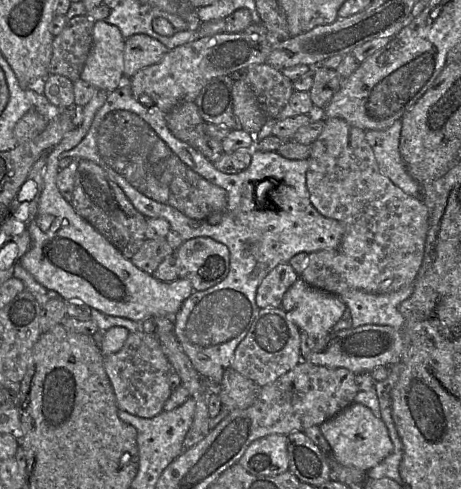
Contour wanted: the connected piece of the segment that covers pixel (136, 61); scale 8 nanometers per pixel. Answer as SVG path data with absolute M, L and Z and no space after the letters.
M135 34L125 39L123 73L126 79L139 70L160 62L168 48L160 41L145 35Z

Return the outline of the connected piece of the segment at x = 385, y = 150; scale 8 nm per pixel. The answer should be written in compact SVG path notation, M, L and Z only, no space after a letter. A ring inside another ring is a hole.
M401 118L385 130L366 130L365 139L372 148L379 169L397 187L412 196L420 196L421 187L407 172L399 151Z

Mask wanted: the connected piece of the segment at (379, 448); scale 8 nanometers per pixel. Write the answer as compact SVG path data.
M360 403L351 404L336 416L323 422L319 428L330 445L329 456L336 464L367 472L393 451L393 443L383 420Z

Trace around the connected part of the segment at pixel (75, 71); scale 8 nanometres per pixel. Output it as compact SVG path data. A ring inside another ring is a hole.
M86 15L68 19L64 29L53 39L53 51L49 65L50 75L62 75L72 82L80 78L93 44L94 21Z

